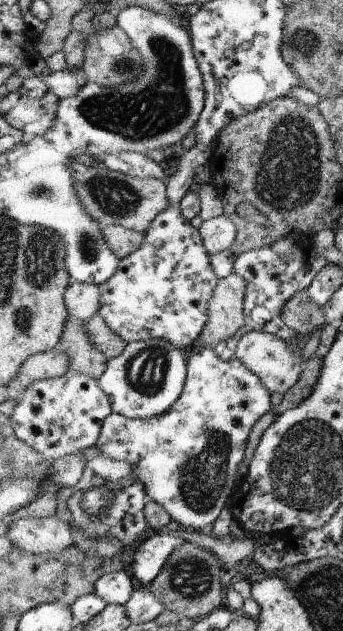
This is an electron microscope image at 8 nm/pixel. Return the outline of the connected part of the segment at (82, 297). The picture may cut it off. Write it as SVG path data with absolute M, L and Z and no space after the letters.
M73 282L65 299L71 316L76 319L84 321L98 314L98 285Z

